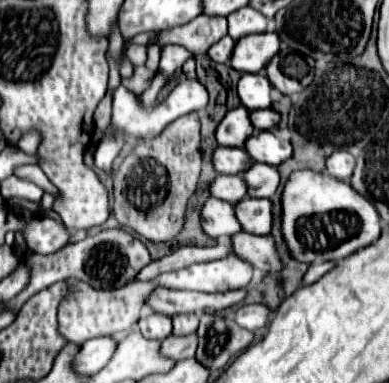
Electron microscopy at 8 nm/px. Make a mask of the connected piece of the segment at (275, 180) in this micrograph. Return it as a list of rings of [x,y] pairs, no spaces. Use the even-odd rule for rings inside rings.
[[[253,162],[245,174],[243,180],[247,184],[247,194],[251,198],[271,198],[279,186],[279,172],[273,166]]]

